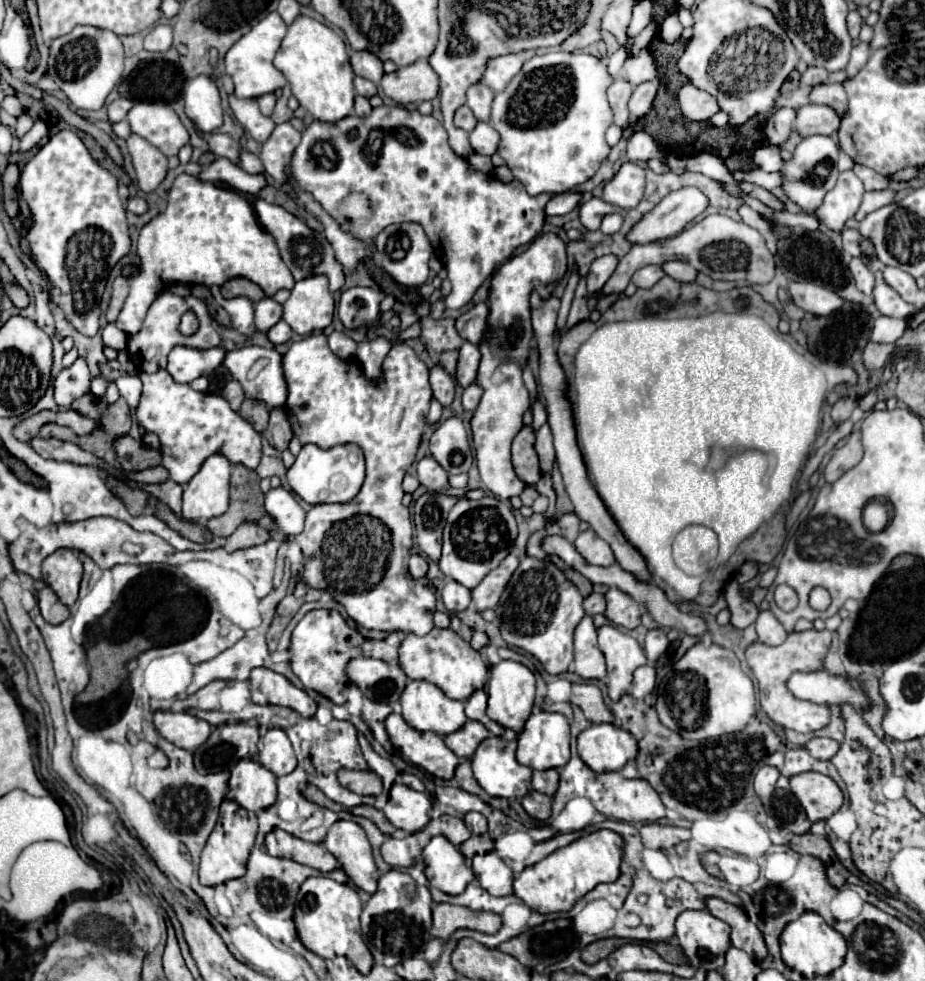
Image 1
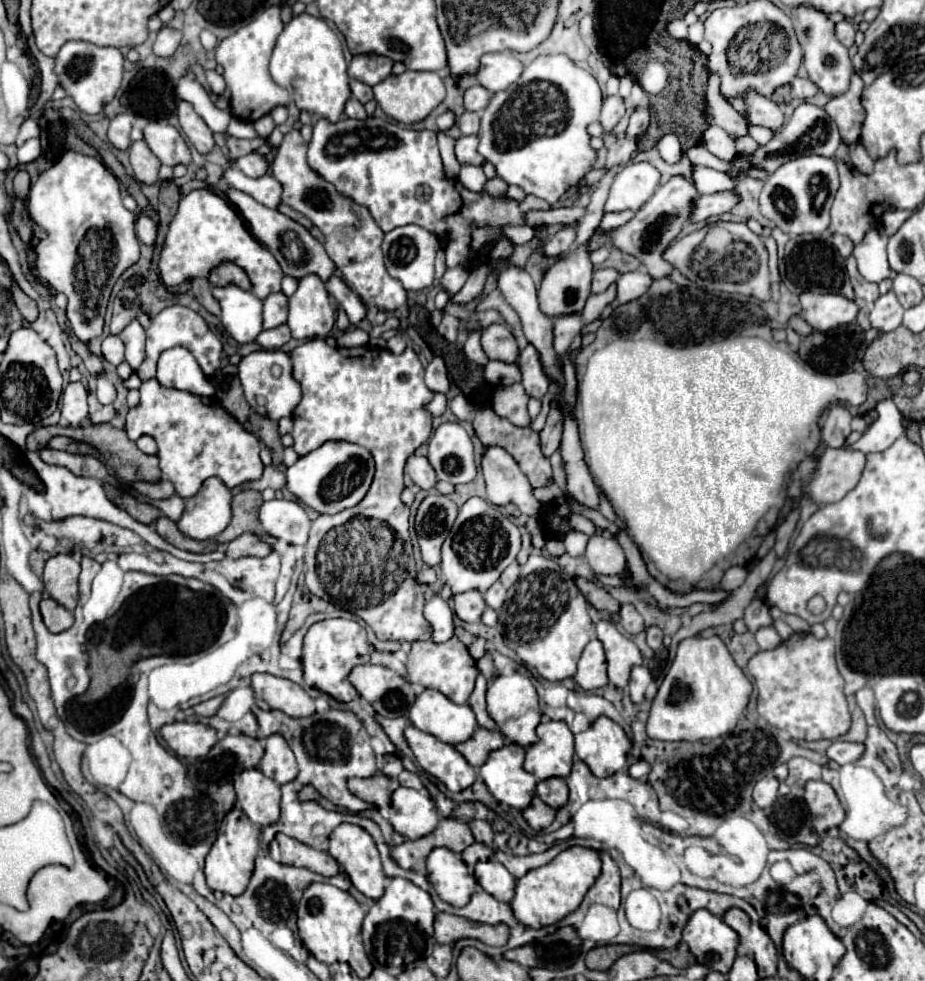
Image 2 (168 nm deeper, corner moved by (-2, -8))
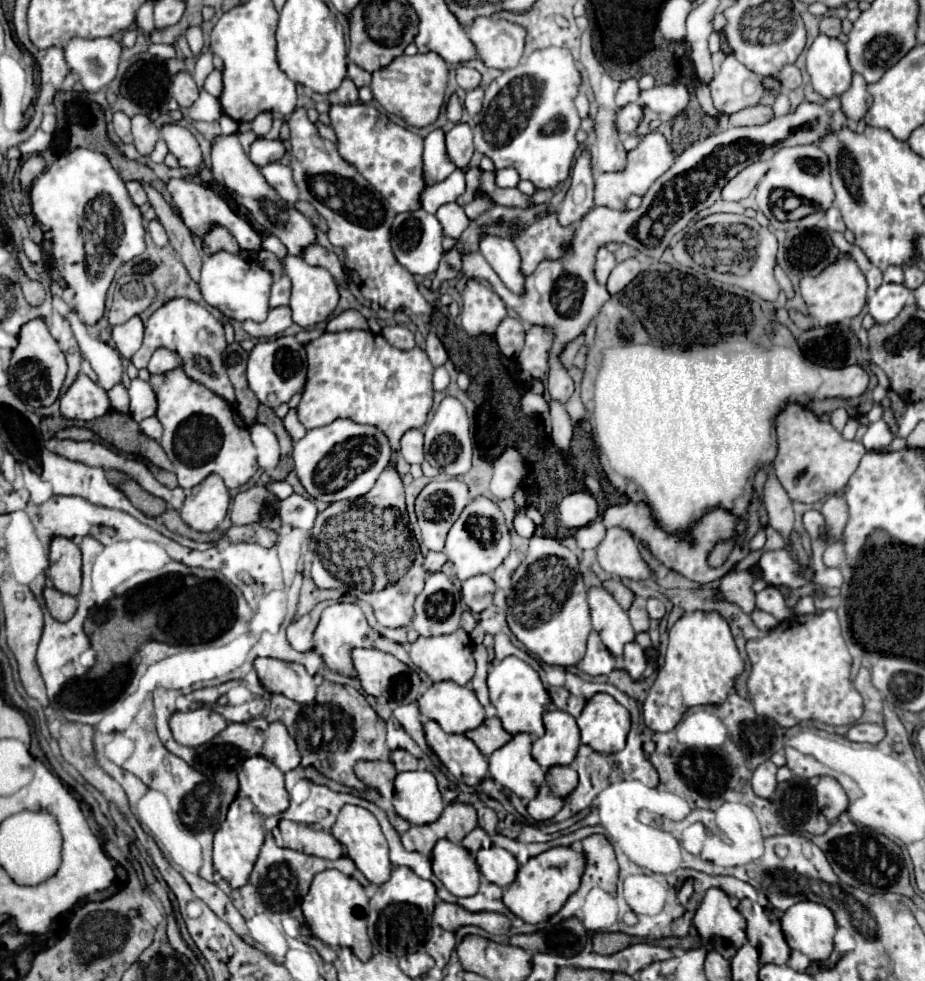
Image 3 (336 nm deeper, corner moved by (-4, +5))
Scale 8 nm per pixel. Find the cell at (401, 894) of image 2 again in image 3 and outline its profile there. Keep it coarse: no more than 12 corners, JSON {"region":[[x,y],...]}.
{"region":[[396,866],[370,898],[368,936],[388,956],[430,936],[436,888]]}

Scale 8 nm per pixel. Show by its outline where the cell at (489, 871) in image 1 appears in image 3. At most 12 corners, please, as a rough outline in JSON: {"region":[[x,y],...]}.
{"region":[[498,846],[478,850],[478,868],[502,888],[514,882],[516,858]]}

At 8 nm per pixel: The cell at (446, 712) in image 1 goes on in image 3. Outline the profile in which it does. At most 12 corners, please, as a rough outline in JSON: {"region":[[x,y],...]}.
{"region":[[456,682],[432,684],[418,698],[422,716],[448,734],[486,720],[476,694]]}

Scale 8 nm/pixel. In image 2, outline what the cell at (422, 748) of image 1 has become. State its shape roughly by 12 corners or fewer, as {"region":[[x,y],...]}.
{"region":[[408,725],[418,765],[448,791],[476,781],[476,771],[448,743]]}

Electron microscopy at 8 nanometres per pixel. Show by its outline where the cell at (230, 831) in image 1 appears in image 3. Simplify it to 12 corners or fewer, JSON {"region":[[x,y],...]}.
{"region":[[238,794],[214,836],[214,868],[248,884],[264,842],[254,804]]}

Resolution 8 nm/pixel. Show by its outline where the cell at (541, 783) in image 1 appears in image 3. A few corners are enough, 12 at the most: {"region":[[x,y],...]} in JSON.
{"region":[[552,766],[546,782],[556,796],[566,798],[576,788],[574,766]]}

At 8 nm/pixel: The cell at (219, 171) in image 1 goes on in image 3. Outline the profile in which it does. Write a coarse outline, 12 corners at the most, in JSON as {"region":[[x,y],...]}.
{"region":[[280,162],[264,166],[266,182],[282,200],[300,198],[292,168]]}

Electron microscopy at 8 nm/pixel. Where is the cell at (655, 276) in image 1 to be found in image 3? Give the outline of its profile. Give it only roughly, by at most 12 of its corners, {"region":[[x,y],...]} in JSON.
{"region":[[636,258],[620,262],[608,278],[608,292],[618,294],[640,272]]}

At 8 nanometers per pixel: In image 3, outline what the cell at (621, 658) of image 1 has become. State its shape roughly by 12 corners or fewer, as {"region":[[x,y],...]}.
{"region":[[588,588],[592,624],[614,656],[634,642],[628,612],[602,588]]}

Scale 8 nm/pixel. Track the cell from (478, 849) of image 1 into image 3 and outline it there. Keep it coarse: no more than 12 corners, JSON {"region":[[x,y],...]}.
{"region":[[474,828],[462,846],[476,854],[488,848],[490,836],[482,828]]}

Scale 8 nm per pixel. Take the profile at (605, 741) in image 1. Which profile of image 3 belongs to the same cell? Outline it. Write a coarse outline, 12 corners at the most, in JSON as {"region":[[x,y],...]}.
{"region":[[598,692],[578,716],[582,744],[618,752],[630,712]]}

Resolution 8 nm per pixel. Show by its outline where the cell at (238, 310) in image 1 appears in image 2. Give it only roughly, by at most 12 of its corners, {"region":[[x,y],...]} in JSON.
{"region":[[236,285],[214,287],[222,325],[238,343],[262,333],[262,301]]}

